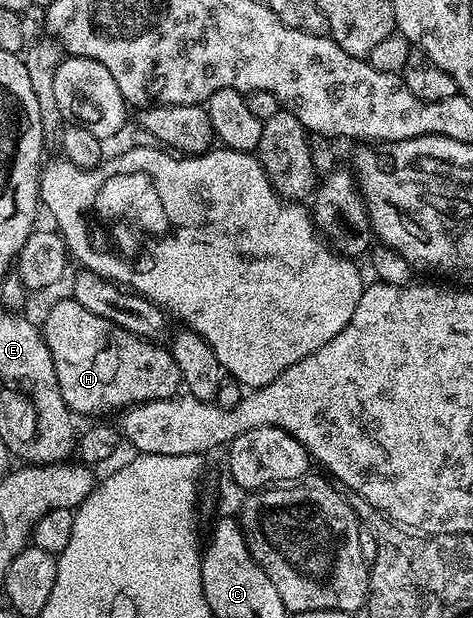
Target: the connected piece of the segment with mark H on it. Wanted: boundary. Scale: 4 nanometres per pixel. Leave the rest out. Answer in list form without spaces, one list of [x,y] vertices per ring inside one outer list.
[[[68,297],[50,309],[45,327],[43,323],[45,344],[53,354],[58,389],[70,411],[77,415],[105,417],[108,411],[121,413],[139,403],[174,398],[183,380],[172,350],[168,346],[156,347],[116,327],[103,316]]]

